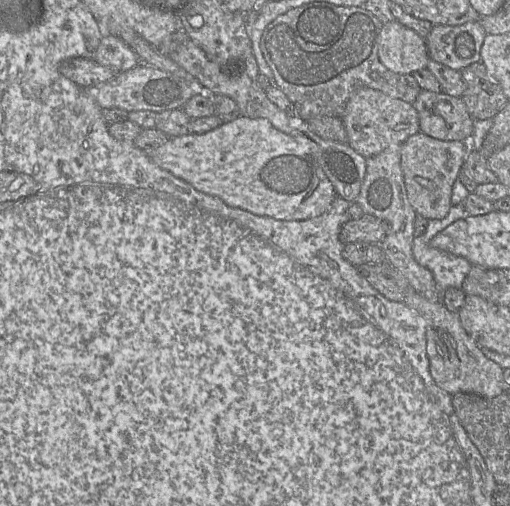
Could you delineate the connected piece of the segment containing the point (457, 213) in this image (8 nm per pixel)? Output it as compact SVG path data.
M463 203L452 205L446 217L428 220L425 232L413 240L415 260L432 272L441 292L449 287L462 288L472 264L464 257L431 247L430 240L453 222L466 216Z

